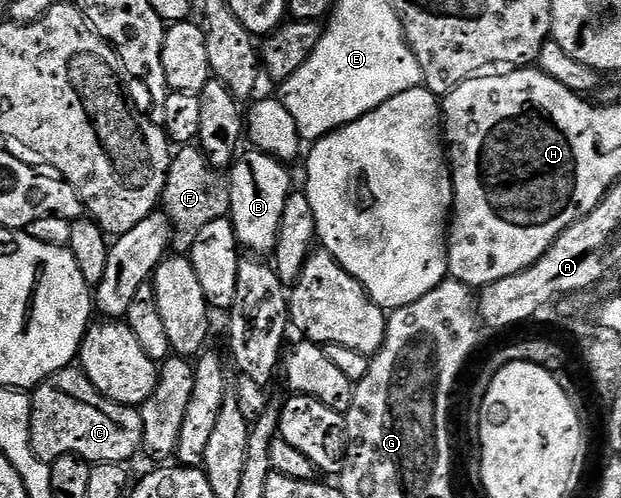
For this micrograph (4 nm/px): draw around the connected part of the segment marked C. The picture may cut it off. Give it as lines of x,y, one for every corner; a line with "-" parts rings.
79,367
60,369
50,375
31,390
32,414
30,415
30,443
34,447
34,455
46,462
57,461
62,455
73,453
89,463
114,461
128,463
128,460
137,452
141,452
144,440
142,439
142,419
139,408
131,405
120,405
103,397
90,383
84,370

